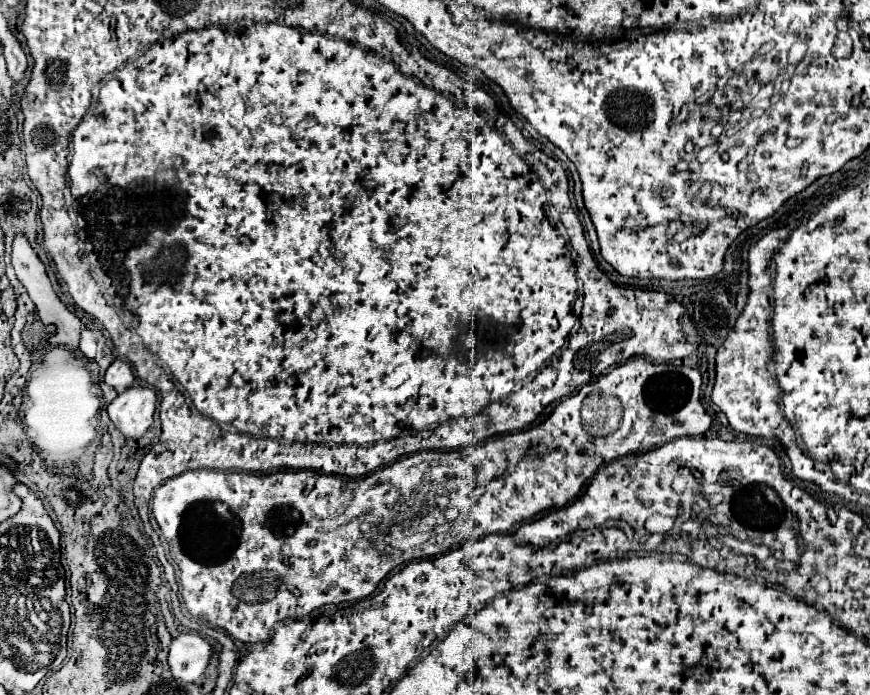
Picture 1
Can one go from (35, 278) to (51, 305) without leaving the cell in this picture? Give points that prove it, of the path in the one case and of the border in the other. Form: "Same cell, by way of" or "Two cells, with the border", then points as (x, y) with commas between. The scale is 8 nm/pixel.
Same cell, by way of (41, 292)

